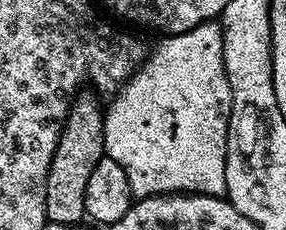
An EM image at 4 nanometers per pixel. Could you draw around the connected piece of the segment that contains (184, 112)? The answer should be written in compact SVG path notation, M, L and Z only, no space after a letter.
M208 22L201 26L193 26L188 32L176 32L162 37L163 40L155 48L155 53L148 55L142 65L135 69L135 73L123 83L110 97L111 105L106 105L103 114L105 126L105 154L113 158L125 170L125 178L129 178L131 195L135 198L144 196L157 196L160 194L194 194L196 196L223 196L226 193L225 186L225 158L227 157L227 120L231 117L231 91L229 90L229 78L225 74L225 62L223 61L223 29L218 23Z

